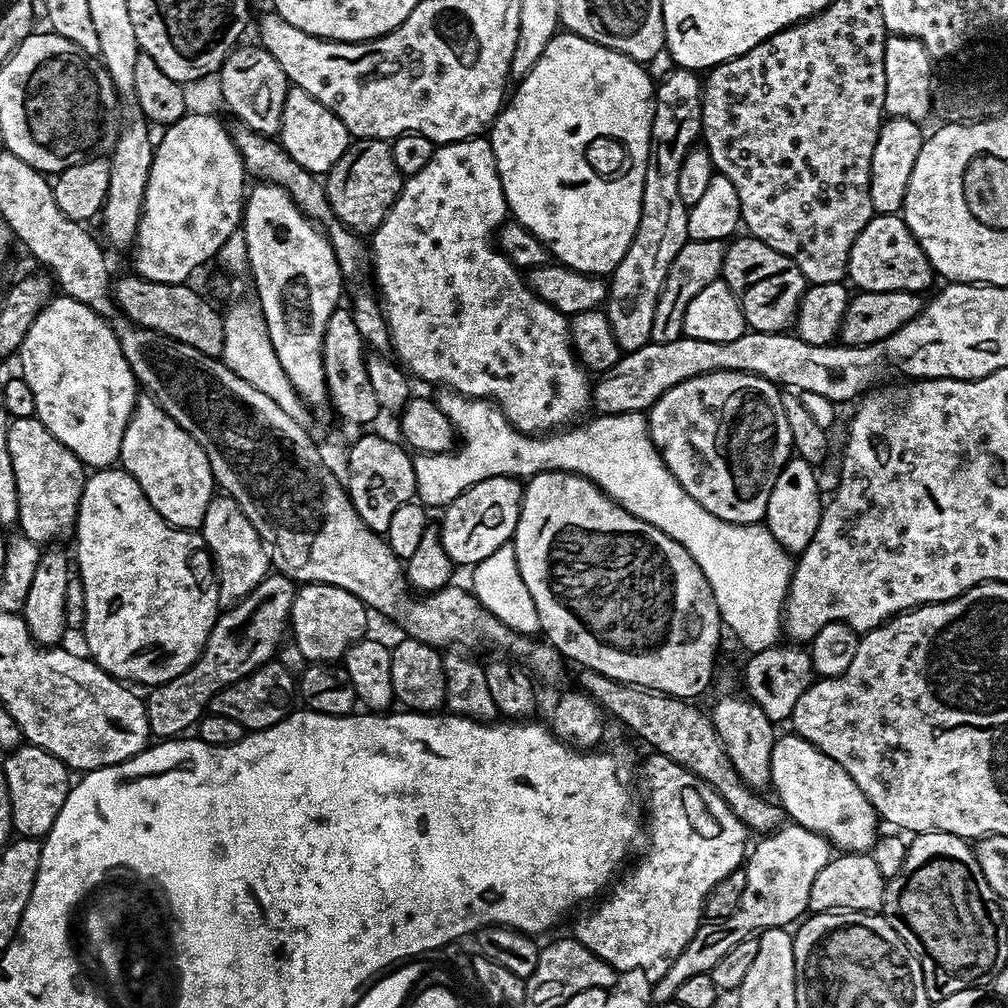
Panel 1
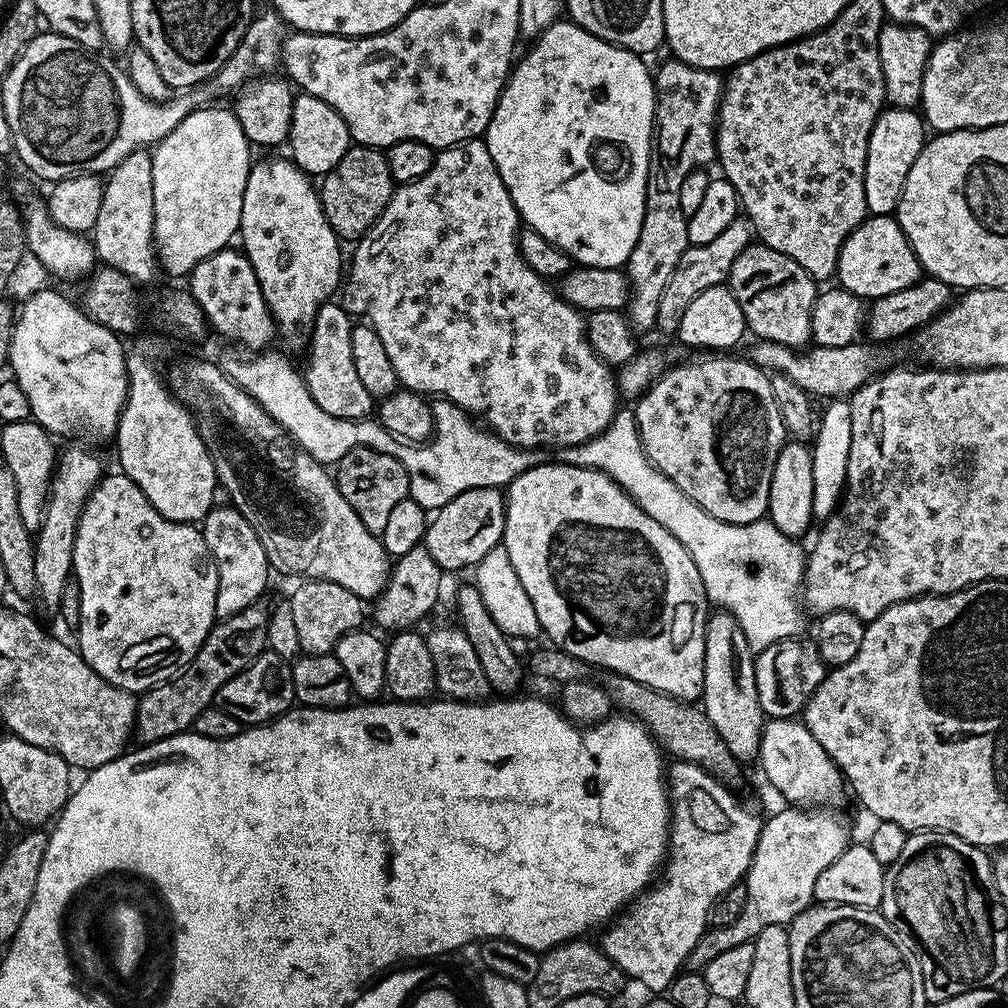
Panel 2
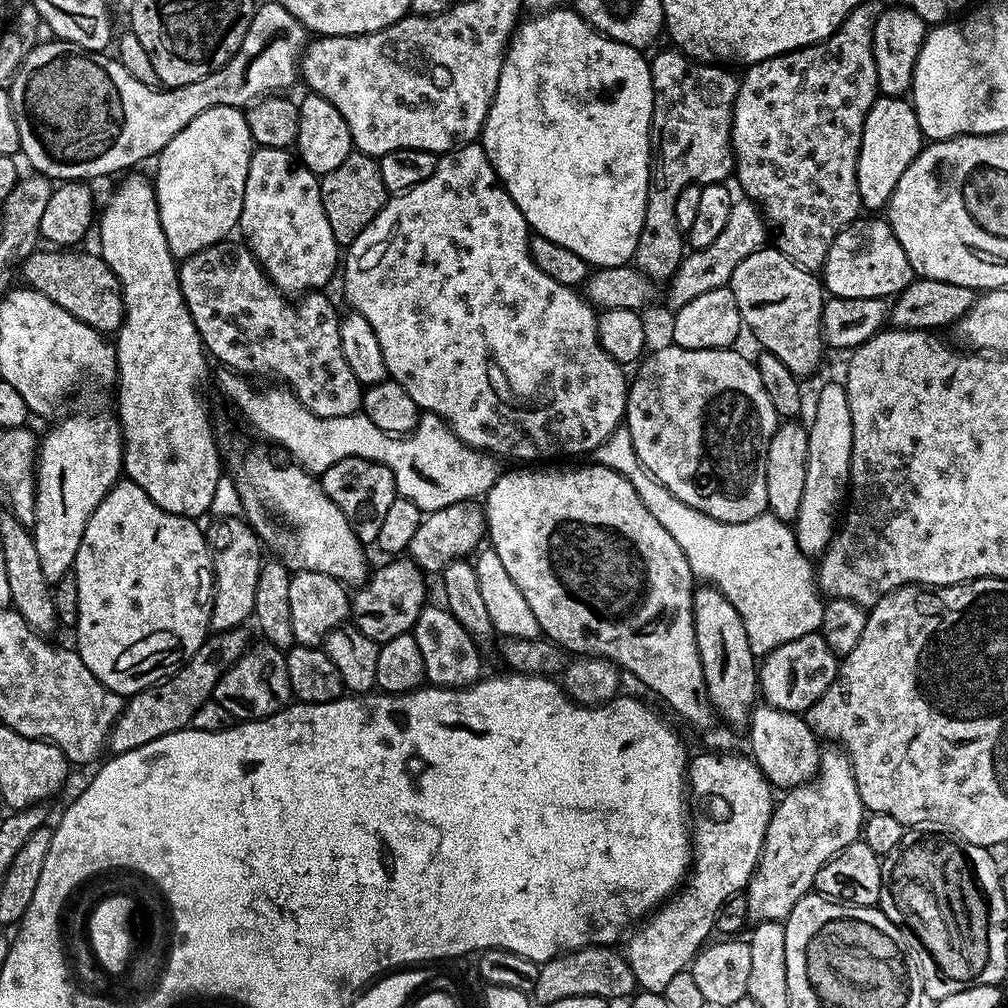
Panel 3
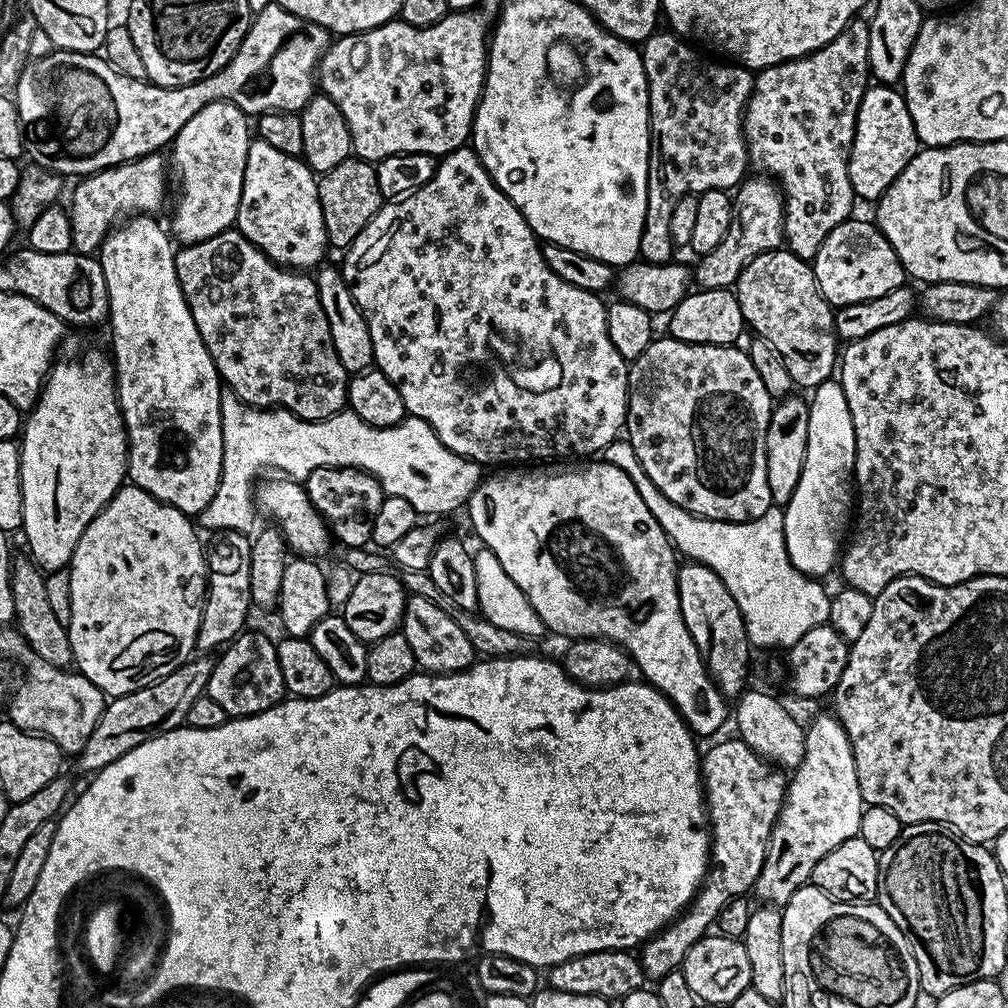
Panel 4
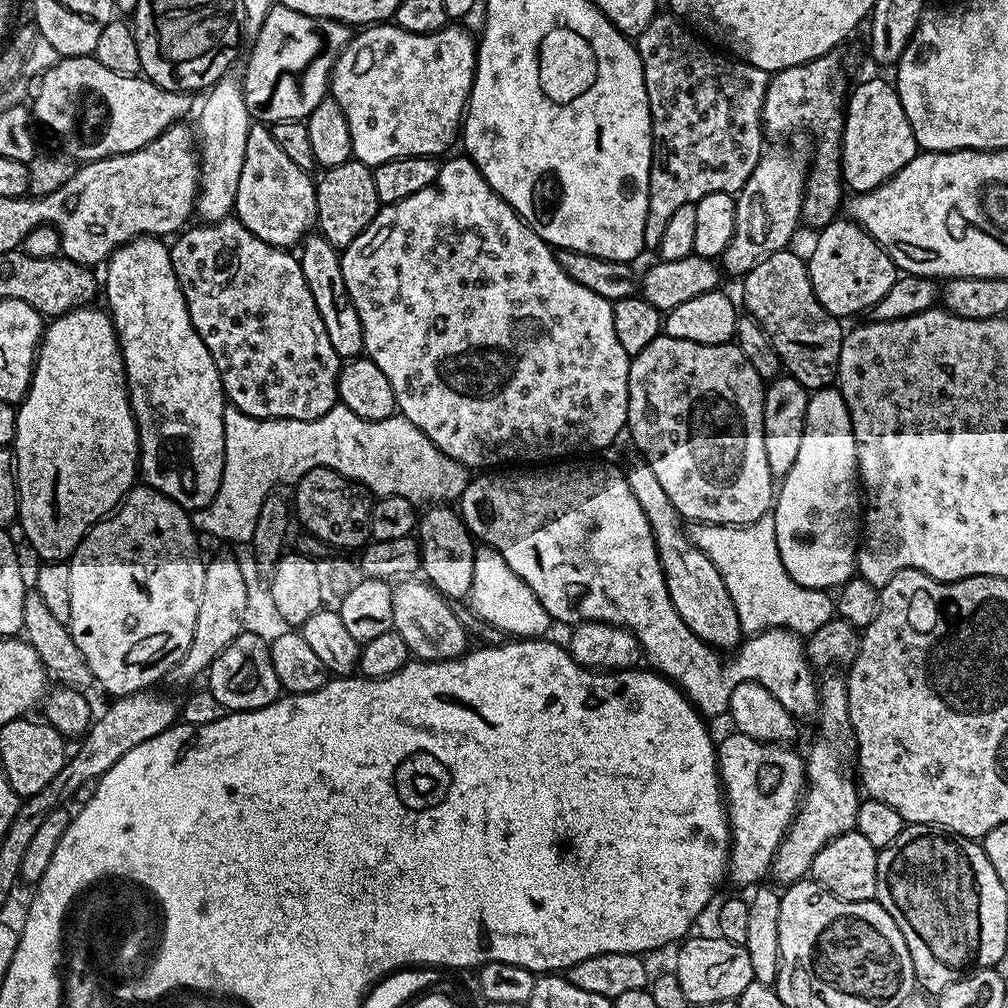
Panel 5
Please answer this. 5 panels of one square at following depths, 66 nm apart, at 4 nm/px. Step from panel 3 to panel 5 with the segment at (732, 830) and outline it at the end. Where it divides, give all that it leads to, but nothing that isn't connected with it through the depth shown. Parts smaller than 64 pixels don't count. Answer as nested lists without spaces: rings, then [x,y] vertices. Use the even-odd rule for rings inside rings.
[[[735,730],[729,732],[724,741],[719,741],[716,750],[716,764],[720,768],[720,782],[730,825],[730,855],[726,876],[736,884],[756,886],[763,881],[760,879],[764,875],[767,877],[771,873],[772,860],[776,856],[778,846],[788,833],[788,825],[796,817],[796,810],[806,791],[806,760],[801,753],[799,756],[792,746],[767,744]]]

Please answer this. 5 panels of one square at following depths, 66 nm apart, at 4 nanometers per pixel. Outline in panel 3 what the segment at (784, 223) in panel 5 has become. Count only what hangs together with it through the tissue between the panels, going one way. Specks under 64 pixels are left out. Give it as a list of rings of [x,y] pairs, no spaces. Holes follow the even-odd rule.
[[[747,198],[737,199],[730,210],[730,218],[726,218],[726,230],[722,230],[722,234],[718,234],[718,238],[714,238],[710,246],[692,248],[672,275],[672,279],[667,281],[669,309],[675,310],[686,306],[686,302],[691,302],[693,298],[706,294],[706,290],[718,290],[725,287],[726,269],[742,262],[742,258],[750,258],[750,254],[765,247],[769,236],[764,213],[759,207]]]

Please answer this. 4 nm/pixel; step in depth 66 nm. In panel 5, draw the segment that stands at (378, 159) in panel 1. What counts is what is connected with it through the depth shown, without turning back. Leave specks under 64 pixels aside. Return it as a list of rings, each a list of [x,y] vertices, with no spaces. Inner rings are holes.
[[[355,158],[342,162],[342,166],[323,169],[321,180],[315,181],[316,186],[316,224],[319,235],[330,242],[338,250],[343,250],[370,226],[382,207],[378,198],[378,190],[374,186],[374,174],[369,165]]]

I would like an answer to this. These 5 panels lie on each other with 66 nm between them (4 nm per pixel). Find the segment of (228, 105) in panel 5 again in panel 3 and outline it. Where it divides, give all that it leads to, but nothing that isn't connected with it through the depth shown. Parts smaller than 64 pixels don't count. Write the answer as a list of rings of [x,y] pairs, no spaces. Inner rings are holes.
[[[218,106],[198,114],[198,118],[194,118],[185,128],[178,130],[178,134],[174,134],[174,138],[170,138],[170,142],[166,142],[166,146],[155,157],[156,176],[154,175],[154,187],[156,190],[156,201],[158,202],[158,218],[162,218],[162,234],[166,234],[166,242],[170,246],[170,254],[175,256],[177,261],[185,260],[186,257],[198,254],[210,246],[227,241],[231,237],[228,235],[237,231],[240,215],[242,214],[242,198],[246,194],[246,174],[250,170],[250,158],[253,151],[254,145],[247,115],[238,108]]]

